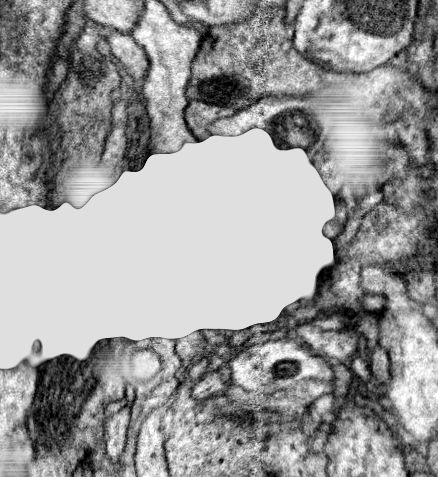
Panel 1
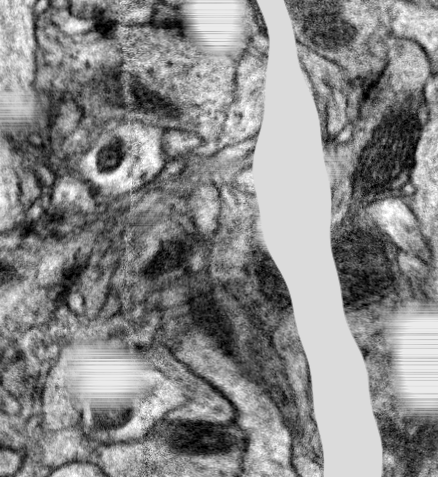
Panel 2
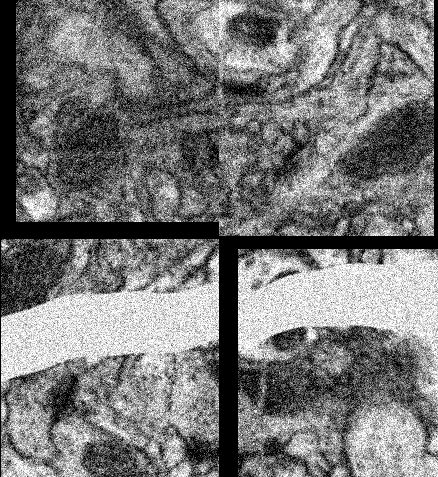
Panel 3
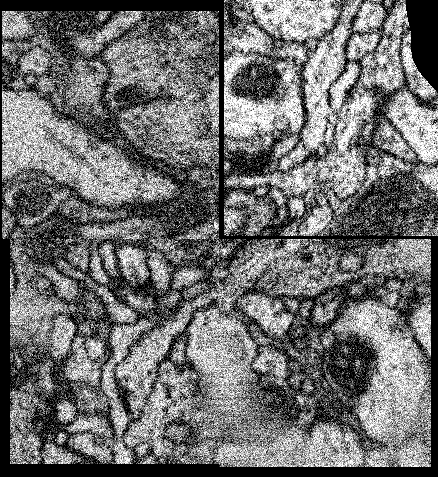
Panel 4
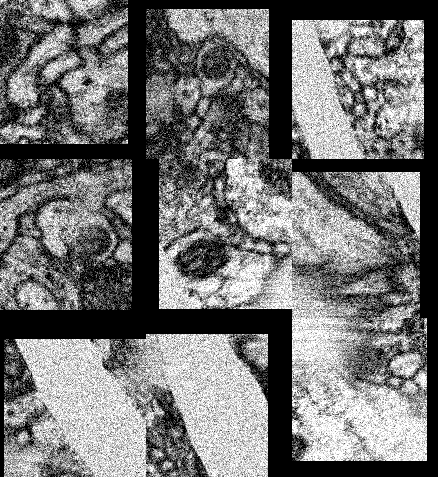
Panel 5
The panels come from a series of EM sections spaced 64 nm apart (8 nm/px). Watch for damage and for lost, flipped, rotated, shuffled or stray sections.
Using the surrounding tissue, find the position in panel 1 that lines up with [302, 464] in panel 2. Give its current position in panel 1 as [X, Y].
[135, 58]

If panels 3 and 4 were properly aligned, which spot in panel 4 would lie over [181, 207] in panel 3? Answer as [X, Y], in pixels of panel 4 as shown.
[152, 287]

